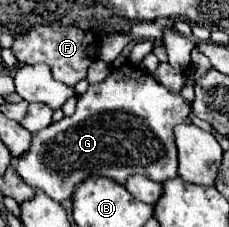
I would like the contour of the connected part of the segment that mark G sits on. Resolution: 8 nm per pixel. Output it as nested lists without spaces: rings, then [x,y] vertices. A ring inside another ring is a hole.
[[[122,65],[110,71],[110,75],[96,85],[90,85],[84,95],[78,95],[76,113],[64,117],[62,121],[32,135],[32,149],[18,159],[16,171],[22,179],[34,187],[42,189],[54,201],[66,201],[72,197],[74,187],[90,175],[106,175],[118,183],[134,173],[146,175],[148,179],[162,183],[178,175],[178,157],[174,145],[172,127],[182,123],[190,113],[190,107],[182,95],[172,95],[162,83],[158,83],[150,73],[136,65]]]

